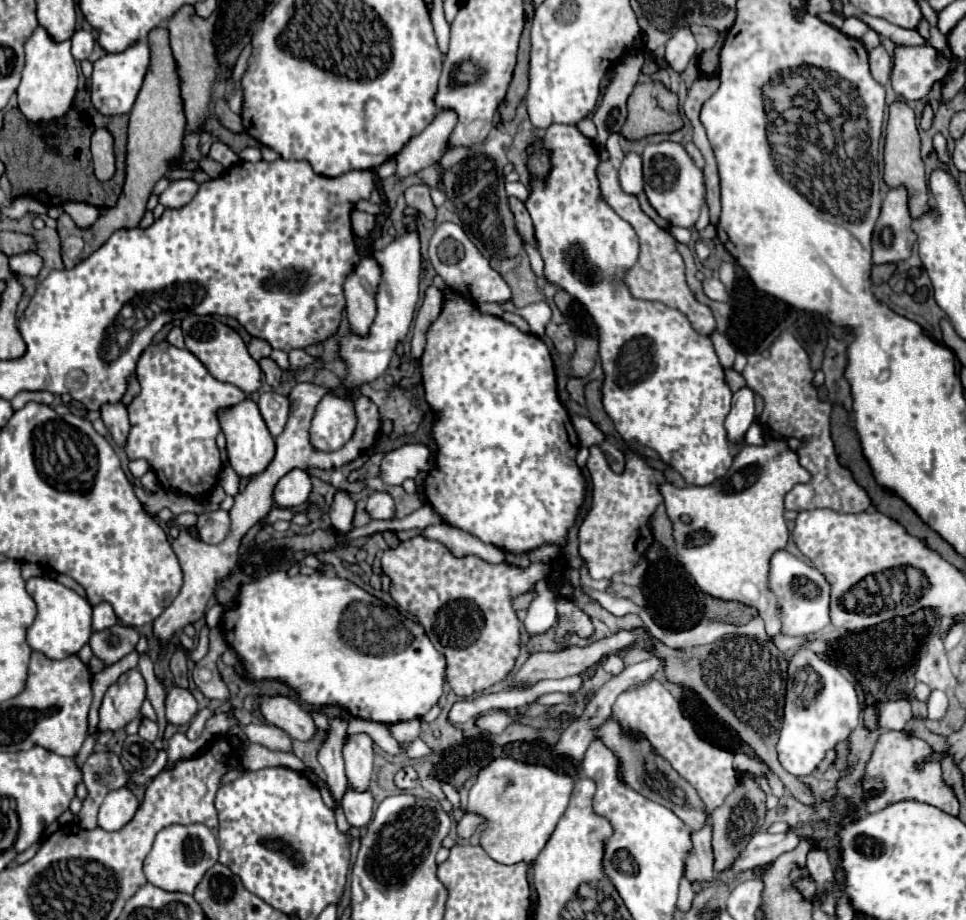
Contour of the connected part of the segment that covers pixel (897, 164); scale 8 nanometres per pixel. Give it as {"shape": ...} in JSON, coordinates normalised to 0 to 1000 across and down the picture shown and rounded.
{"shape":[[[927,110],[920,114],[920,132],[918,132],[918,147],[916,147],[916,199],[920,203],[931,203],[931,201],[939,203],[941,227],[945,238],[951,238],[964,229],[958,179],[953,173],[953,149],[947,134],[947,123],[937,110]]]}

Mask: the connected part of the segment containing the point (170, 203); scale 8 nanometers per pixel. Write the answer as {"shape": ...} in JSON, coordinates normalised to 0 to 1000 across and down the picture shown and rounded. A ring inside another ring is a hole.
{"shape":[[[185,195],[185,197],[179,197],[169,210],[167,210],[167,221],[171,225],[189,225],[194,223],[202,210],[206,208],[206,199],[202,199],[200,195]]]}

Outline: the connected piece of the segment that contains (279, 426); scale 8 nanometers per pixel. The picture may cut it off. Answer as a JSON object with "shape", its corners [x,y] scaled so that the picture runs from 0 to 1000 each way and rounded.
{"shape":[[[272,427],[268,434],[268,447],[270,447],[281,473],[287,475],[297,462],[299,434],[289,427]]]}

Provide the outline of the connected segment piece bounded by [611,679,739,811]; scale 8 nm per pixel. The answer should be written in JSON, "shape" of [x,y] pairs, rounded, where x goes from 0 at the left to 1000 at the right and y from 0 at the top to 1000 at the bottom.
{"shape":[[[672,738],[670,742],[657,749],[645,751],[635,766],[633,779],[641,786],[645,797],[664,797],[674,808],[676,818],[690,825],[695,834],[719,855],[732,882],[742,879],[753,868],[753,864],[765,853],[765,840],[759,836],[761,818],[724,801],[717,784],[707,777],[703,762],[682,740]]]}

